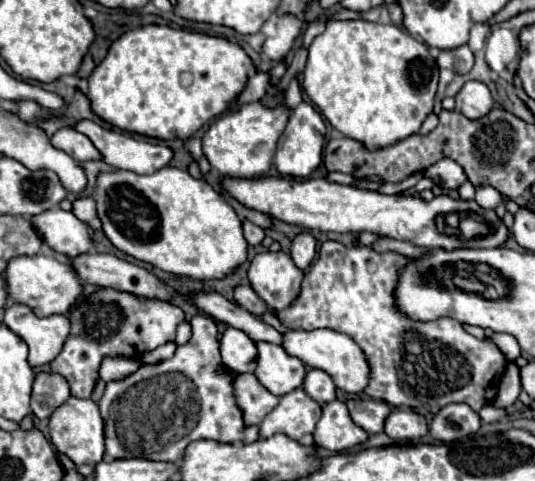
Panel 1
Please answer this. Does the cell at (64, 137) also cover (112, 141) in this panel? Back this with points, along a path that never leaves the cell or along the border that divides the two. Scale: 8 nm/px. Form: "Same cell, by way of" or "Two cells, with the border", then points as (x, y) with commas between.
Two cells, with the border (71, 127), (73, 130), (89, 138), (93, 146), (101, 153), (102, 159)

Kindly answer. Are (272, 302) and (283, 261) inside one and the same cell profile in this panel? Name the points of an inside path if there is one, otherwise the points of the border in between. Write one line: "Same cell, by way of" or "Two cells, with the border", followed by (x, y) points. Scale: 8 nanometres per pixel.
Same cell, by way of (281, 297)

